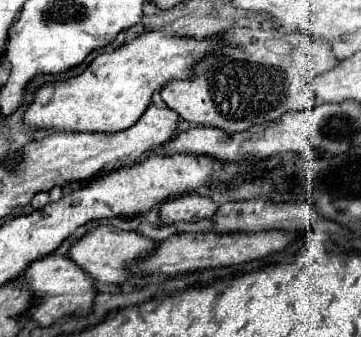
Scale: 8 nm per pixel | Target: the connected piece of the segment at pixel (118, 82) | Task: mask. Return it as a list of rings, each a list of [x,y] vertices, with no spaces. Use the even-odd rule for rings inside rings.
[[[152,31],[134,37],[130,43],[124,43],[112,53],[98,55],[80,75],[42,85],[34,91],[34,101],[28,105],[22,123],[26,123],[32,129],[46,129],[46,131],[66,131],[66,133],[82,133],[82,131],[122,131],[132,127],[140,115],[146,111],[146,107],[152,101],[152,93],[160,87],[164,87],[172,79],[188,79],[190,65],[194,65],[194,59],[202,59],[206,51],[210,51],[216,45],[214,37],[204,37],[200,41],[186,39],[186,37],[174,37],[168,33]]]

